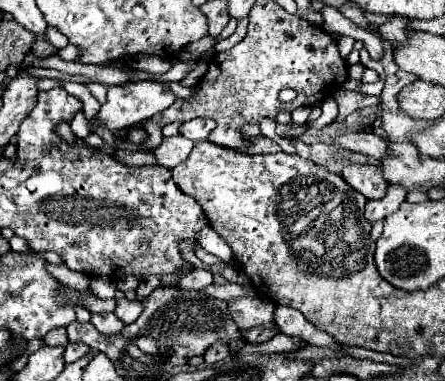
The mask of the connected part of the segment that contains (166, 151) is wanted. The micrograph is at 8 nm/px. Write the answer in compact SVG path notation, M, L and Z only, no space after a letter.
M173 136L173 138L163 138L161 146L157 146L153 150L157 162L161 166L167 166L167 168L175 168L177 164L181 164L183 160L187 160L191 148L193 148L195 142L183 138L183 136Z

